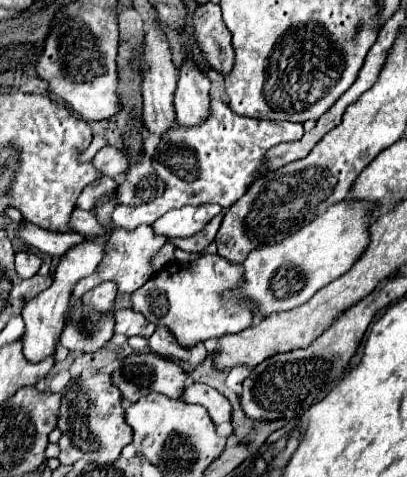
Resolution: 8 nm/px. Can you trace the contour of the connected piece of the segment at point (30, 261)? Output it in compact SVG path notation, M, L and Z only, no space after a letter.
M30 252L16 254L16 272L20 278L32 278L38 272L40 264L42 264L42 260L38 254L30 254Z

